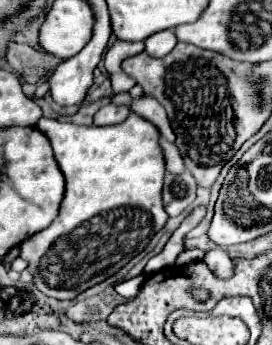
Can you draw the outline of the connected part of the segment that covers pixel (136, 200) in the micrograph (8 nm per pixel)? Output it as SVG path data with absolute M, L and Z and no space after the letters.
M130 112L130 116L126 118L126 122L120 122L116 126L80 126L80 124L72 124L72 122L60 122L60 120L54 120L54 118L40 118L40 122L36 124L46 136L48 140L52 142L52 148L54 148L54 158L66 178L66 196L62 200L62 206L60 206L60 214L58 218L42 232L34 234L32 238L28 238L24 244L20 244L20 258L28 260L30 266L28 270L32 272L34 276L34 284L40 292L44 292L46 296L52 296L56 300L74 300L78 294L82 294L84 290L88 290L90 286L94 284L100 284L102 280L108 278L108 270L110 270L110 276L116 274L122 266L126 266L136 254L140 254L148 242L152 240L152 236L164 228L166 220L168 220L168 214L162 206L162 184L164 184L164 174L166 174L166 168L164 168L164 152L162 152L162 146L160 146L160 130L146 118Z

